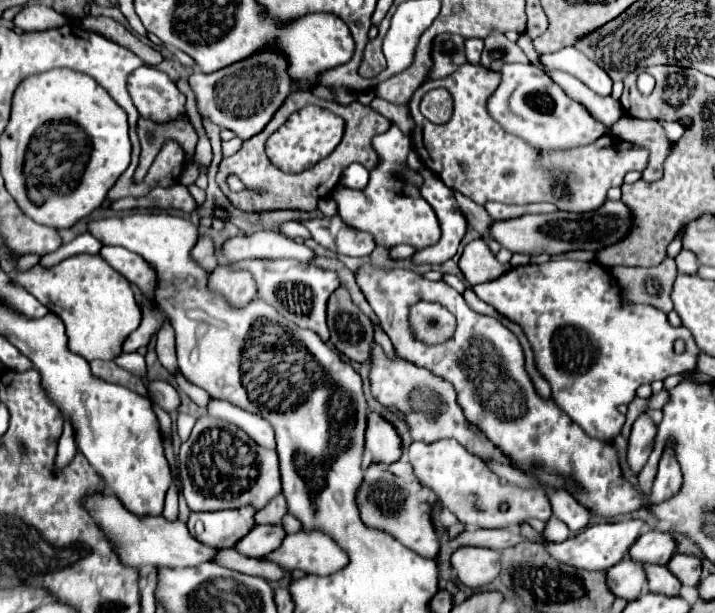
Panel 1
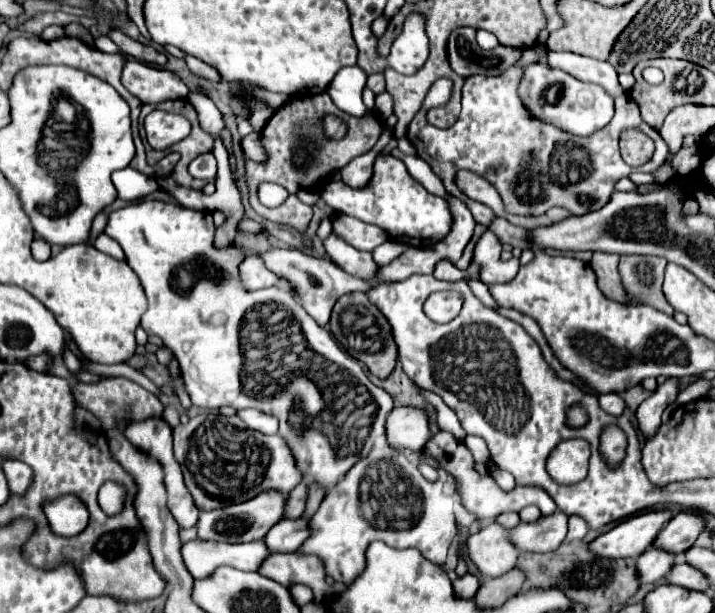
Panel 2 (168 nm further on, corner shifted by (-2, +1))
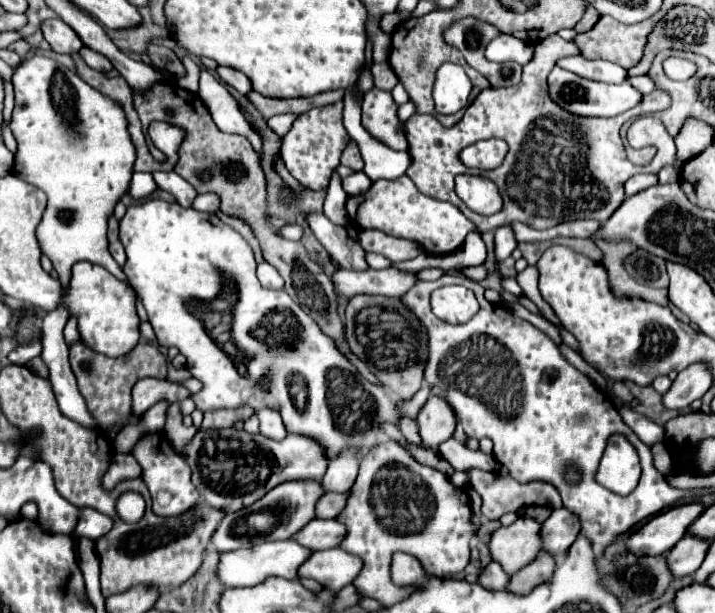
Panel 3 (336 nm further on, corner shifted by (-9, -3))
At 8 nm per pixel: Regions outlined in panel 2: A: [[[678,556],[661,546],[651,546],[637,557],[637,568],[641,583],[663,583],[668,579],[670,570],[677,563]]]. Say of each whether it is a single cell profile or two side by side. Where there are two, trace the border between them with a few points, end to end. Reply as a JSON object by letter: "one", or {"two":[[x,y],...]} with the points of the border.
{"A":"one"}

